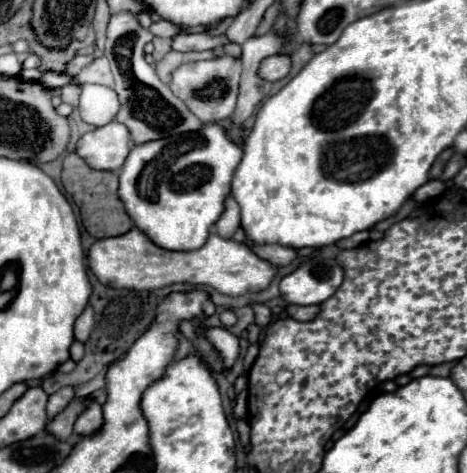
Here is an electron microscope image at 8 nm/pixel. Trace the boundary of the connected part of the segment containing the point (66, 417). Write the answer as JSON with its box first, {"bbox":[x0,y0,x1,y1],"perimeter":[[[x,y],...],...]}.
{"bbox":[47,399,83,441],"perimeter":[[[73,399],[67,409],[63,409],[63,413],[59,413],[59,417],[53,417],[47,423],[47,433],[51,433],[53,437],[59,437],[61,441],[67,441],[73,435],[73,425],[77,415],[83,411],[83,401],[81,399]]]}

